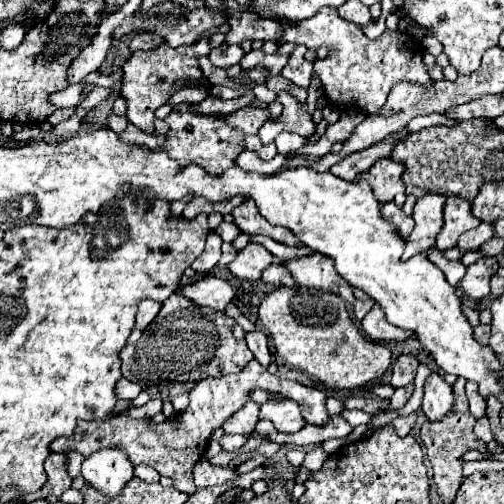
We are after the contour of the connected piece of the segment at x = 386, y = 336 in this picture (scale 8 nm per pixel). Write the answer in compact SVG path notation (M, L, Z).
M378 304L372 306L372 310L362 318L362 330L368 338L376 342L392 342L392 340L406 340L412 336L412 332L404 332L402 328L396 328L386 322L384 312Z

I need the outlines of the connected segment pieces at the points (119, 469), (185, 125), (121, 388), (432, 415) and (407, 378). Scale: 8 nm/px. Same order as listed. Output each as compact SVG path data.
M106 448L94 452L82 462L82 476L92 488L112 500L120 496L124 484L134 478L134 466L122 450Z
M176 104L164 120L170 126L164 150L170 154L170 158L178 160L180 166L194 162L202 164L208 174L222 174L236 162L236 156L244 150L244 134L240 130L226 128L224 120L216 116L196 116L190 110L190 104Z
M120 380L118 384L116 384L116 394L118 394L118 398L122 398L122 400L128 400L128 398L136 398L140 392L142 392L144 388L140 386L140 384L134 384L134 382L130 382L130 380Z
M432 372L424 384L422 410L424 410L426 418L440 420L452 408L452 402L454 402L452 386L438 372Z
M402 354L396 360L396 376L392 378L392 386L400 388L400 386L408 386L418 370L418 360L412 354Z

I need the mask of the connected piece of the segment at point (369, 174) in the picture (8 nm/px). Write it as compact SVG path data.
M382 158L378 160L370 170L362 172L360 178L366 178L376 200L378 202L394 202L396 206L404 204L404 164L392 160L392 158Z

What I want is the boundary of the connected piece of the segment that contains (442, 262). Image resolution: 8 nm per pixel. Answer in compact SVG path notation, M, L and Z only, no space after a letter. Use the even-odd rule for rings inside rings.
M432 250L432 252L428 254L428 258L444 272L444 276L446 276L446 280L448 280L450 286L458 286L458 282L464 278L466 266L464 266L460 260L456 260L456 262L446 260L446 258L444 258L440 252L436 252L436 250Z

